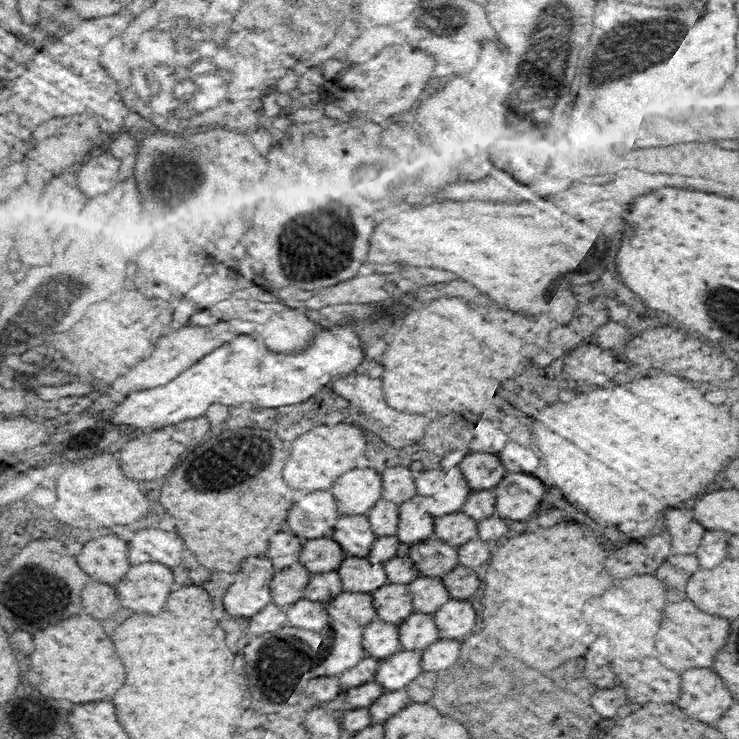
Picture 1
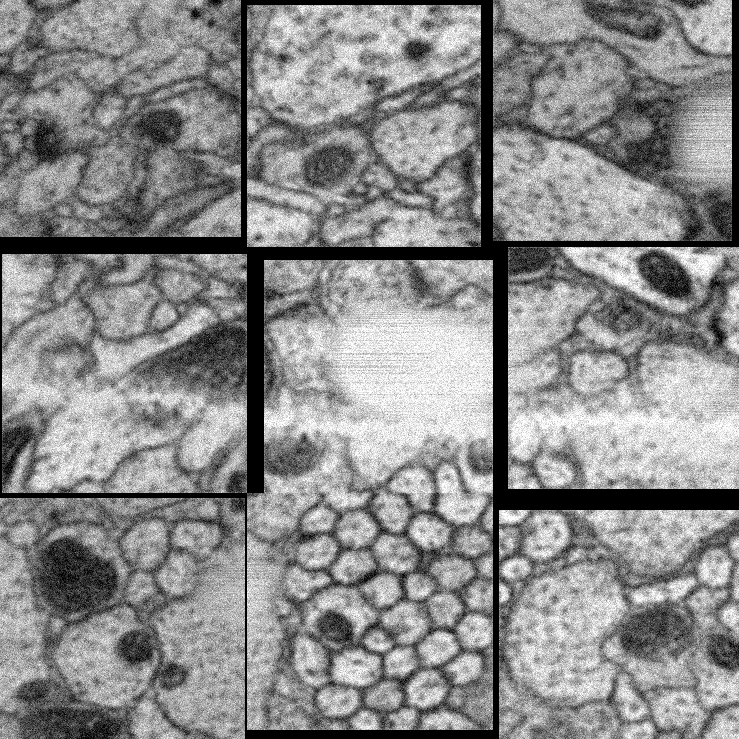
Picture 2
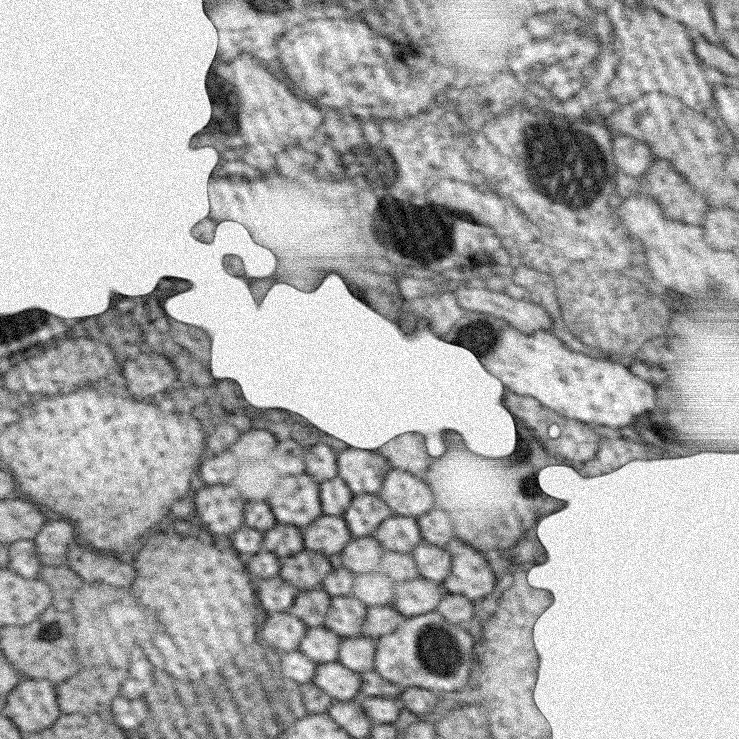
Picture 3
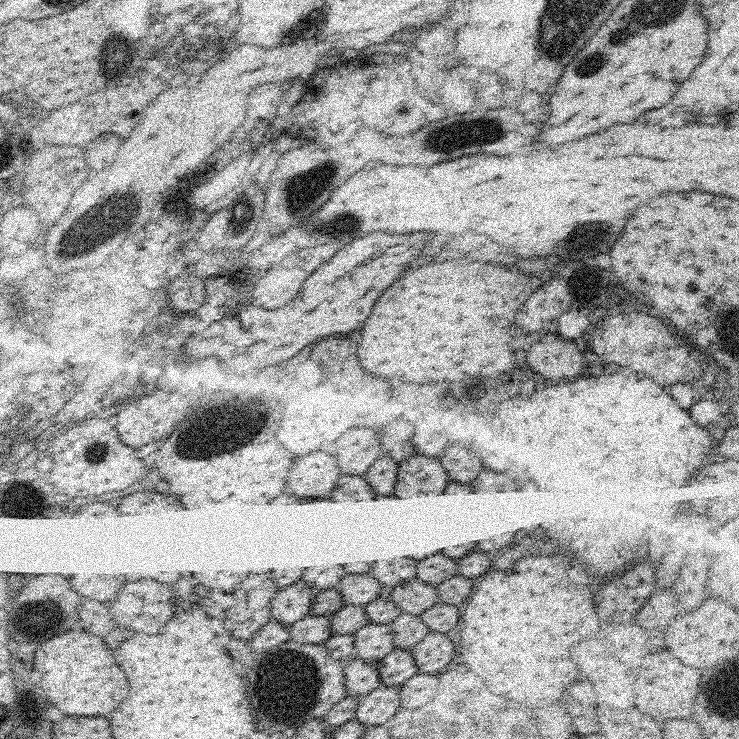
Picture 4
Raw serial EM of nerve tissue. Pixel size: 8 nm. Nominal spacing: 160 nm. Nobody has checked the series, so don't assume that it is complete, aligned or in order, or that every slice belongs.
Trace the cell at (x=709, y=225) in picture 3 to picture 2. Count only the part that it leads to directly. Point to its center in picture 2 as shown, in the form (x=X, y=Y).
(x=52, y=182)

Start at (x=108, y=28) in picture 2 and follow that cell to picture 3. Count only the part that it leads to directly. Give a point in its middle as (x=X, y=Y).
(x=657, y=54)

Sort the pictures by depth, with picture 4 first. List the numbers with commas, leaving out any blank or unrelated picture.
4, 1, 3, 2

